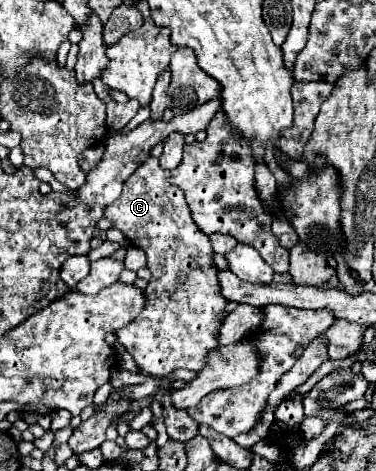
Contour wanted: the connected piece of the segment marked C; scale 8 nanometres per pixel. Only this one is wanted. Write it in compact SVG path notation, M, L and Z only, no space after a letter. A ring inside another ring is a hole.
M150 156L148 161L144 161L124 183L122 195L106 207L106 219L114 223L116 229L124 233L124 237L140 247L146 257L148 257L148 269L152 273L152 279L148 281L144 295L146 295L146 305L144 311L134 317L126 327L122 327L116 337L118 341L126 347L126 351L134 357L134 363L138 367L138 373L142 375L154 375L154 377L164 377L172 373L174 369L190 369L190 371L200 371L206 365L208 353L218 347L218 323L222 323L224 313L222 309L226 307L226 299L218 295L218 277L212 265L212 247L210 239L198 231L196 223L190 217L188 203L184 201L184 195L178 187L170 185L170 171L160 169L158 158Z

